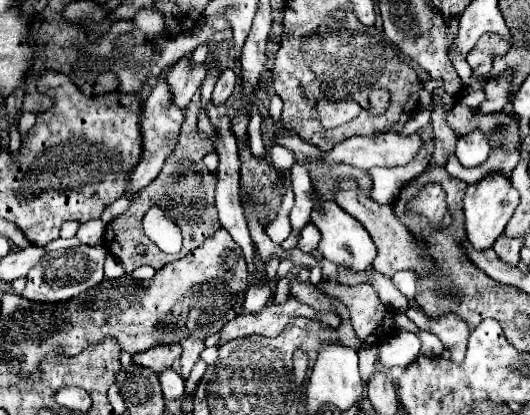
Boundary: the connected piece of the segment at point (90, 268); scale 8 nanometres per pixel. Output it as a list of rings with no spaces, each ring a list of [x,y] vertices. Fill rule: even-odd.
[[[76,246],[50,252],[36,268],[32,268],[32,272],[28,272],[28,284],[22,296],[42,304],[58,304],[76,298],[90,288],[96,288],[104,280],[104,260],[104,246]]]

